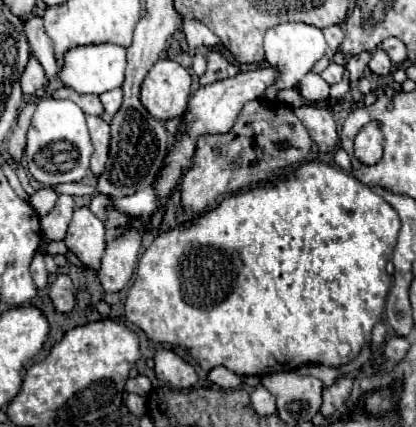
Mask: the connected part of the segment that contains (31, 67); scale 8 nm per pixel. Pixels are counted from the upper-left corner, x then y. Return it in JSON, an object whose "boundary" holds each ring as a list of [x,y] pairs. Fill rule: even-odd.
{"boundary":[[[31,57],[21,75],[21,89],[25,95],[33,95],[37,89],[41,89],[45,85],[47,85],[47,77],[45,77],[43,67],[35,57]]]}

